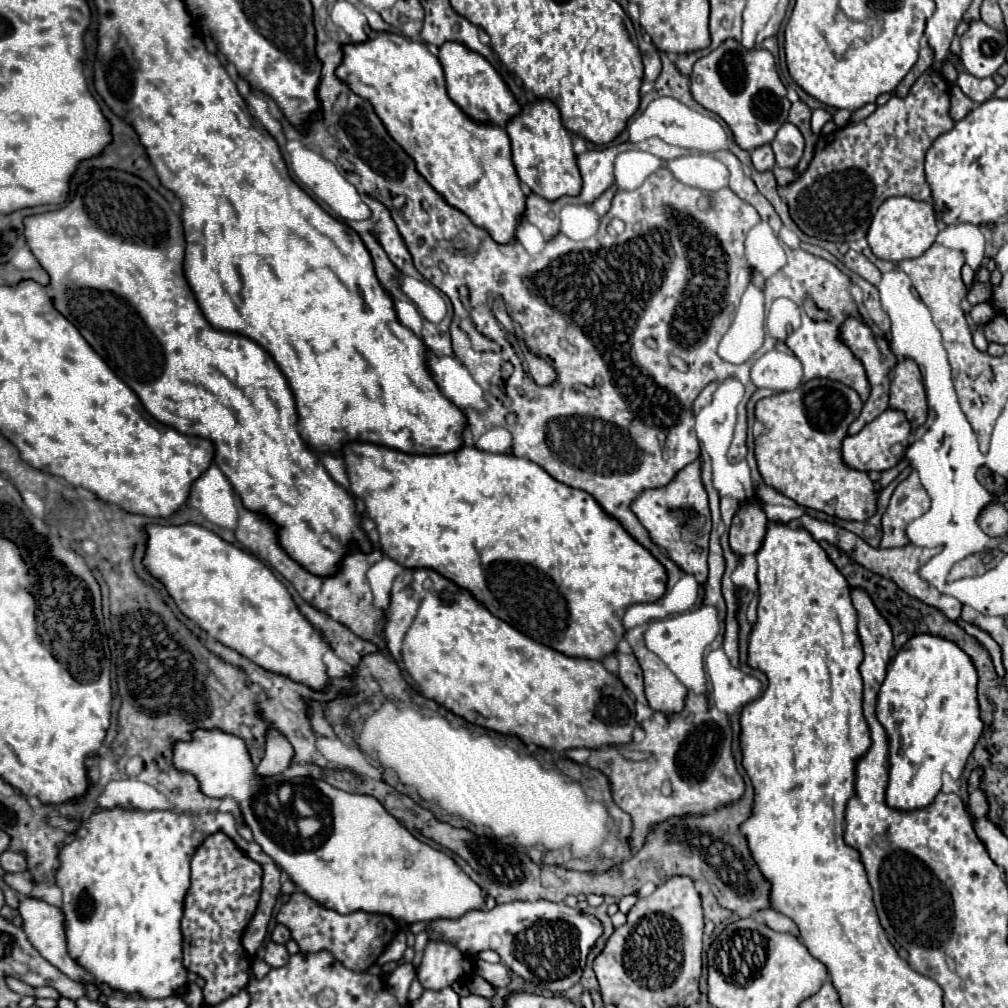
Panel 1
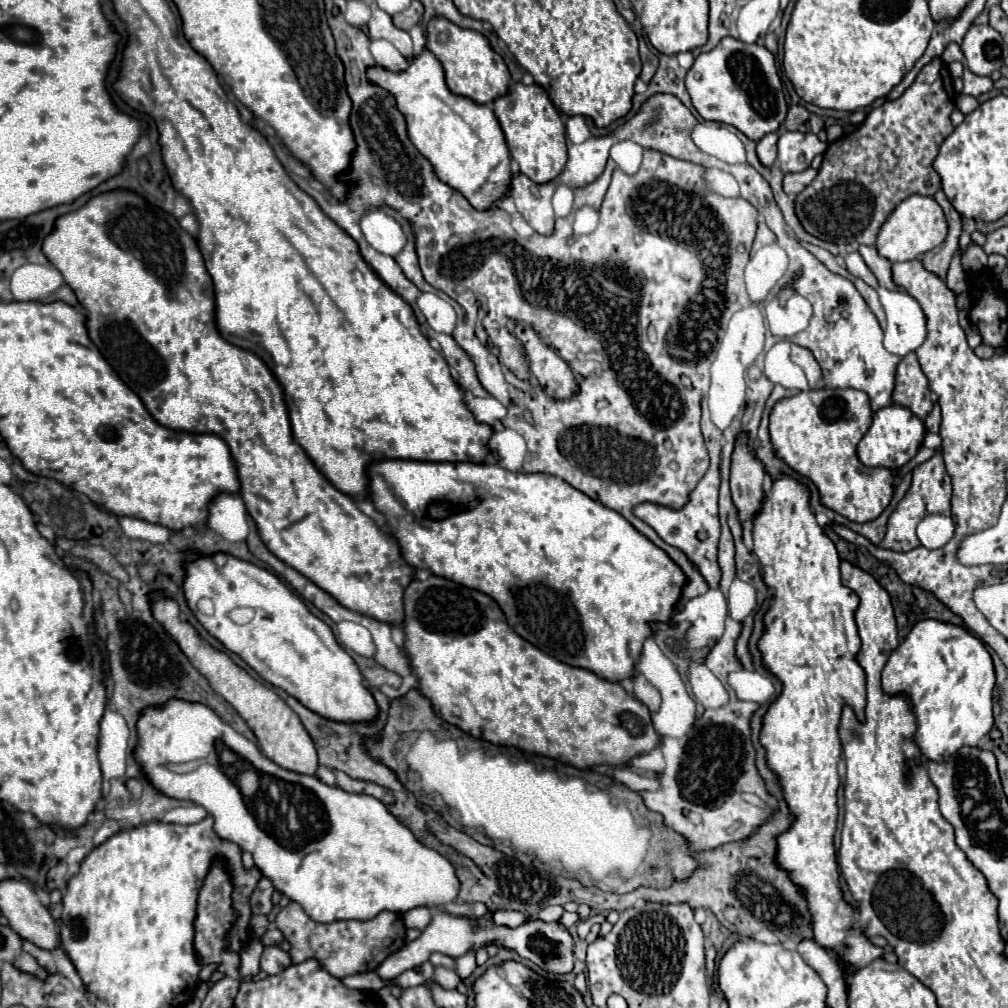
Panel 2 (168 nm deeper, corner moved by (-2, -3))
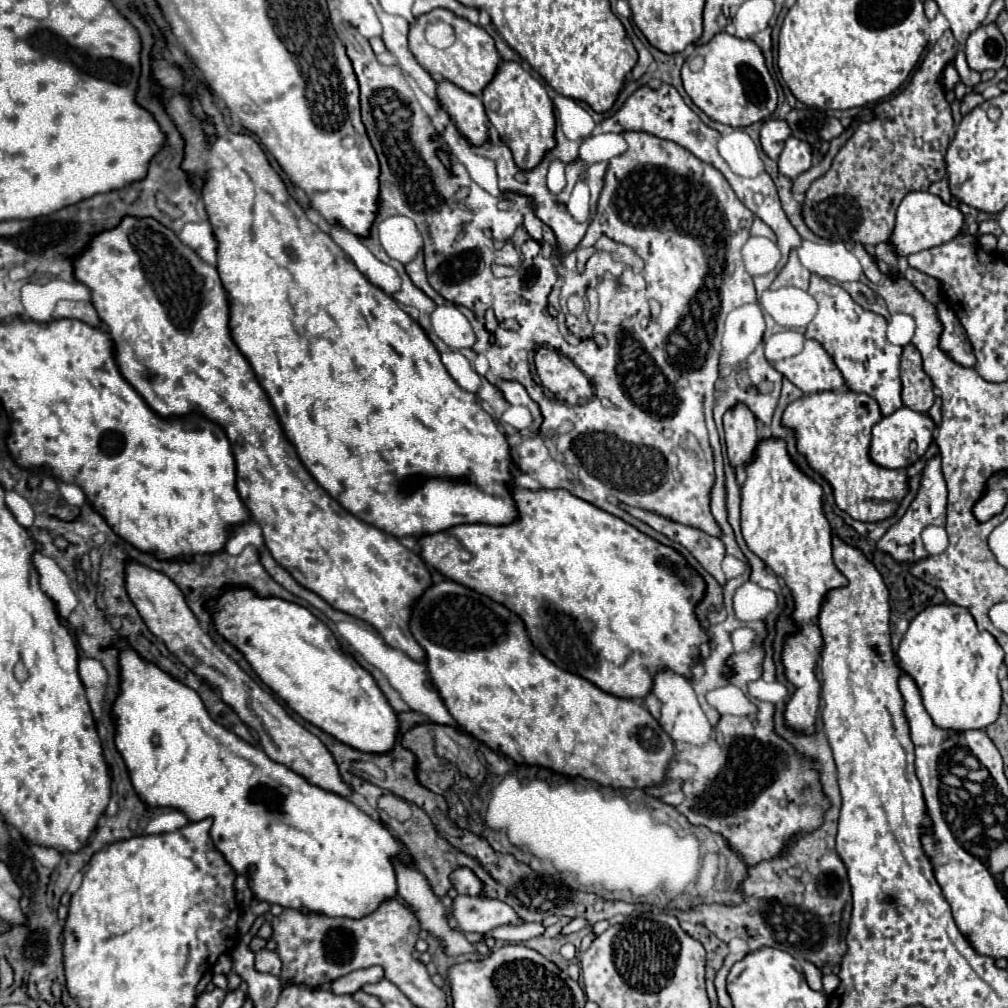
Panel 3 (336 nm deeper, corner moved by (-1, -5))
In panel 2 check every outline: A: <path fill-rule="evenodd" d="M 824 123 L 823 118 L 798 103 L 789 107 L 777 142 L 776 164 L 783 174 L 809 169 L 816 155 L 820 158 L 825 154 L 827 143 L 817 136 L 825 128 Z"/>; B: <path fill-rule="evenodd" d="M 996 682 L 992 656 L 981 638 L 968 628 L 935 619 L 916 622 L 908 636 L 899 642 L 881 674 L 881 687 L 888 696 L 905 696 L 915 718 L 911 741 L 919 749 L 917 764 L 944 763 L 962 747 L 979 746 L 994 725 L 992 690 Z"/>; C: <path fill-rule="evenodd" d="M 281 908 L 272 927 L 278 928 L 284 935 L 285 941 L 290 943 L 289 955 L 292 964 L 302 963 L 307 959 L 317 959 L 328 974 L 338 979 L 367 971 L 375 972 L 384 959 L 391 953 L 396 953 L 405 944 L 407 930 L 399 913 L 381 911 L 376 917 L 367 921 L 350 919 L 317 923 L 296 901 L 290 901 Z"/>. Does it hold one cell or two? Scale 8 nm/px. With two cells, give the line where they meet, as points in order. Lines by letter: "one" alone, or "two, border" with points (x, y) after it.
A: two, border (783, 129), (814, 132), (816, 134)
B: one
C: one

